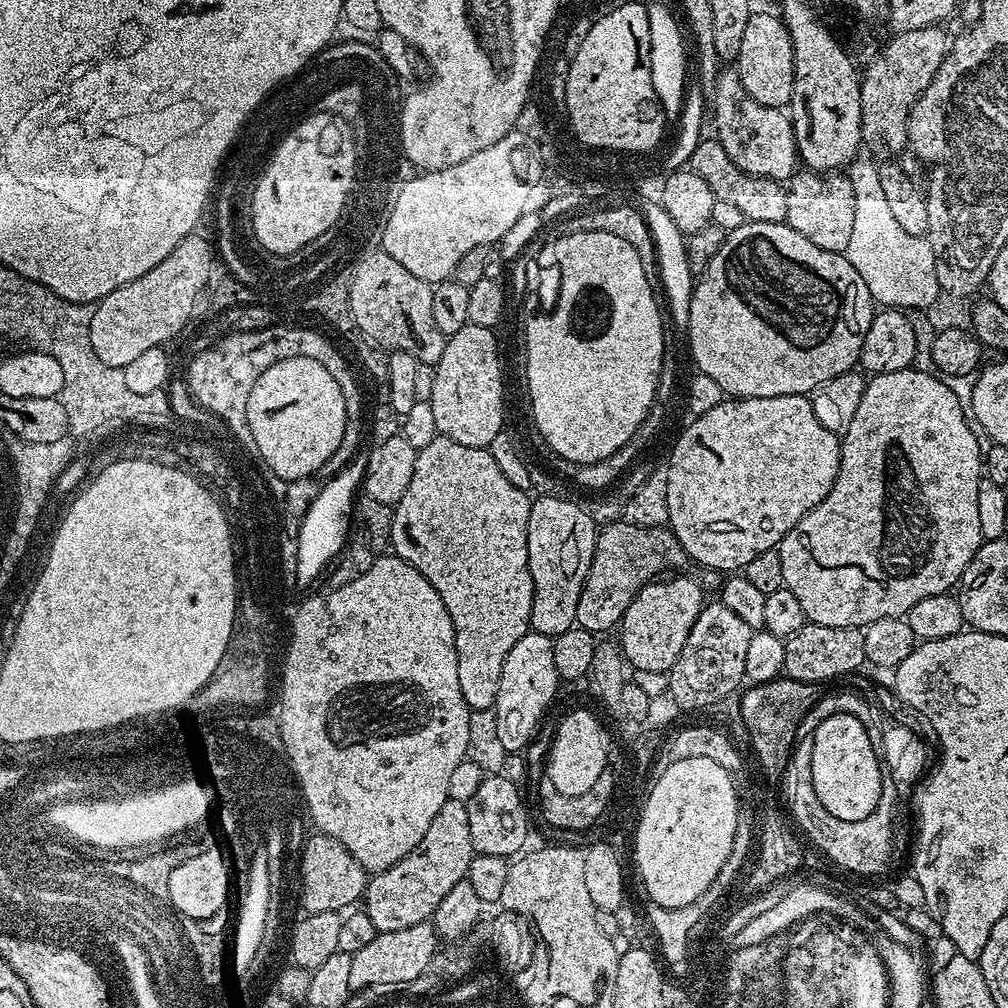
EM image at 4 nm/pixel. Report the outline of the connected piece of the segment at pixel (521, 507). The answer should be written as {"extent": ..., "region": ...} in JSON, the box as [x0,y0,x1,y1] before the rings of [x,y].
{"extent":[390,438,534,710],"region":[[[437,438],[430,442],[424,449],[415,453],[416,461],[410,474],[410,482],[406,490],[401,494],[400,499],[394,505],[392,519],[390,521],[390,545],[391,551],[405,560],[414,570],[418,570],[434,586],[438,598],[446,606],[450,614],[452,629],[456,632],[456,665],[458,666],[458,686],[462,698],[473,710],[491,709],[496,703],[498,694],[498,682],[502,674],[502,666],[508,652],[516,645],[523,636],[530,631],[532,622],[532,602],[534,599],[534,581],[532,579],[532,570],[528,562],[528,545],[530,543],[530,525],[532,519],[530,512],[533,501],[528,498],[529,493],[525,489],[514,486],[498,470],[494,462],[491,451],[488,448],[475,448],[474,446],[462,446],[458,442],[450,439]]]}

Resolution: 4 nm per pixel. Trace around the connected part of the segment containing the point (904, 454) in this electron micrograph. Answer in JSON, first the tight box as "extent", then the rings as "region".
{"extent":[778,367,986,629],"region":[[[913,367],[906,370],[898,370],[897,372],[877,372],[865,383],[862,400],[858,402],[858,410],[854,413],[854,418],[850,418],[850,426],[844,429],[842,433],[842,443],[840,445],[840,473],[834,482],[834,486],[830,490],[830,494],[824,501],[814,510],[805,515],[799,522],[798,526],[794,526],[794,530],[790,530],[784,536],[784,541],[778,545],[778,551],[782,558],[782,576],[784,578],[784,587],[790,590],[790,594],[794,594],[794,598],[798,598],[798,603],[802,606],[802,610],[806,614],[806,618],[813,624],[821,624],[822,626],[846,626],[847,628],[865,629],[869,624],[878,622],[884,618],[901,618],[907,617],[908,611],[926,598],[931,596],[945,595],[952,587],[960,580],[960,575],[971,569],[972,560],[980,551],[981,545],[985,543],[986,535],[984,536],[984,524],[982,521],[982,513],[978,510],[978,484],[982,477],[982,453],[979,450],[978,441],[974,438],[974,433],[969,426],[970,416],[966,408],[959,404],[958,398],[954,394],[954,390],[947,385],[944,378],[932,372],[922,373],[917,372]]]}

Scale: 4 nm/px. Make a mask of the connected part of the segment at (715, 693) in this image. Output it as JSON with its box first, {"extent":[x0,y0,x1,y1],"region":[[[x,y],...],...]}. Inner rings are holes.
{"extent":[666,602,754,712],"region":[[[723,602],[705,603],[694,626],[690,626],[690,634],[686,638],[686,646],[682,646],[682,654],[678,654],[678,662],[674,662],[672,671],[666,676],[673,702],[688,712],[696,712],[699,708],[714,707],[736,687],[739,689],[745,683],[744,672],[746,676],[750,668],[748,651],[753,635],[754,629],[746,626],[746,622],[742,622],[742,618],[738,618],[738,614]]]}

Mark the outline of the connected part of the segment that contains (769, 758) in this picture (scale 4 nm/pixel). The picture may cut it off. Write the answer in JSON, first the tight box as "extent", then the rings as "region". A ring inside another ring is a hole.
{"extent":[740,678,821,772],"region":[[[778,678],[774,681],[760,682],[757,688],[743,689],[744,697],[740,700],[740,712],[744,715],[744,724],[752,735],[750,745],[760,749],[765,755],[764,764],[776,772],[784,764],[789,748],[795,748],[802,729],[801,724],[817,702],[821,700],[820,684],[811,684],[801,680]]]}

